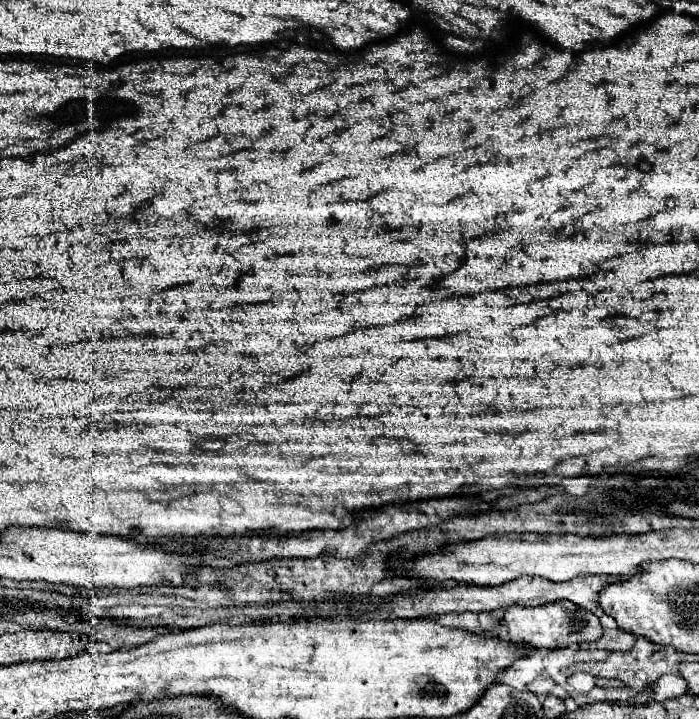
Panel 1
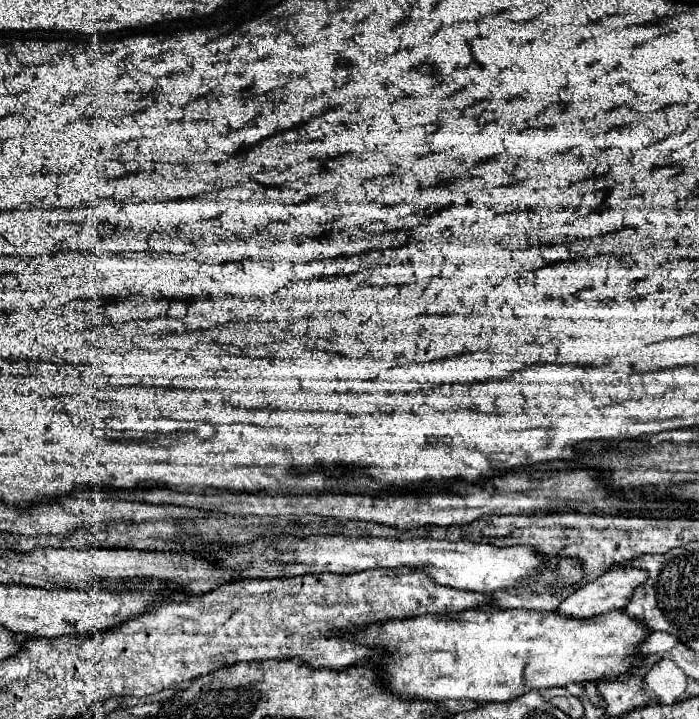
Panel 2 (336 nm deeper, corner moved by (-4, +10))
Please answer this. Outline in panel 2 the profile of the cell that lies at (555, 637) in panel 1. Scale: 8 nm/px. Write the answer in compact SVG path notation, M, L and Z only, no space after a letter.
M611 569L611 571L605 571L603 575L599 575L595 581L575 589L567 599L563 599L563 603L559 605L557 613L561 617L571 617L571 619L591 619L591 617L597 617L597 615L605 615L609 611L617 611L617 609L625 609L631 595L633 595L633 589L643 583L647 577L645 571L641 569Z

